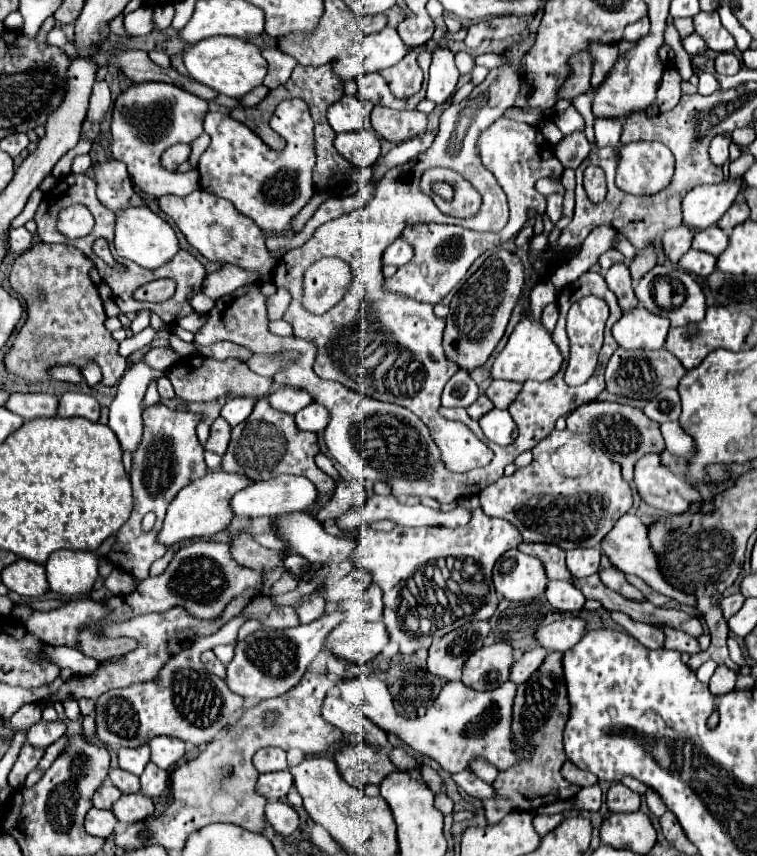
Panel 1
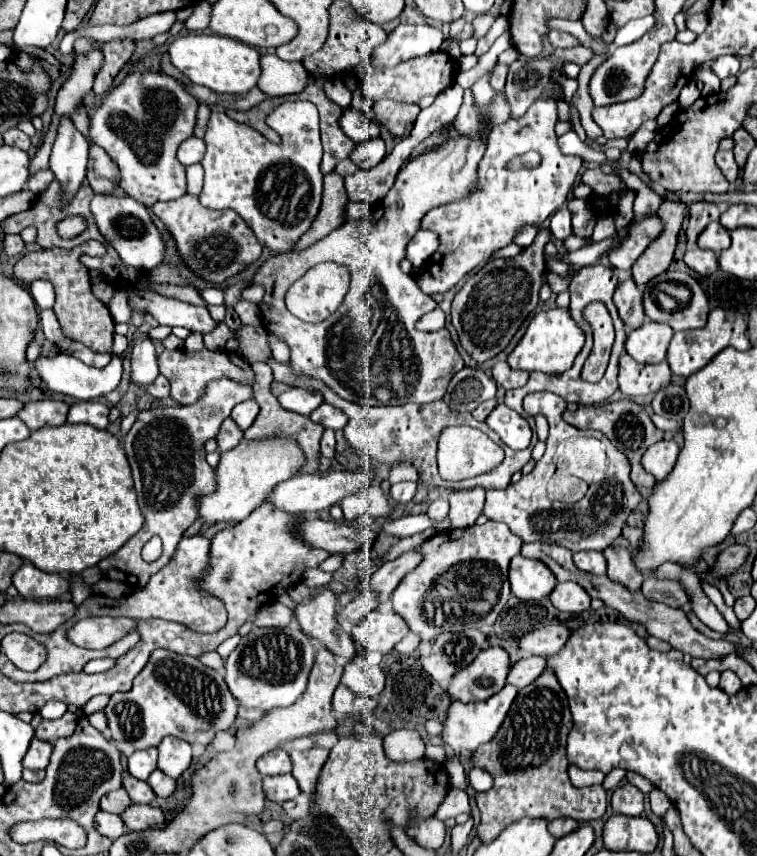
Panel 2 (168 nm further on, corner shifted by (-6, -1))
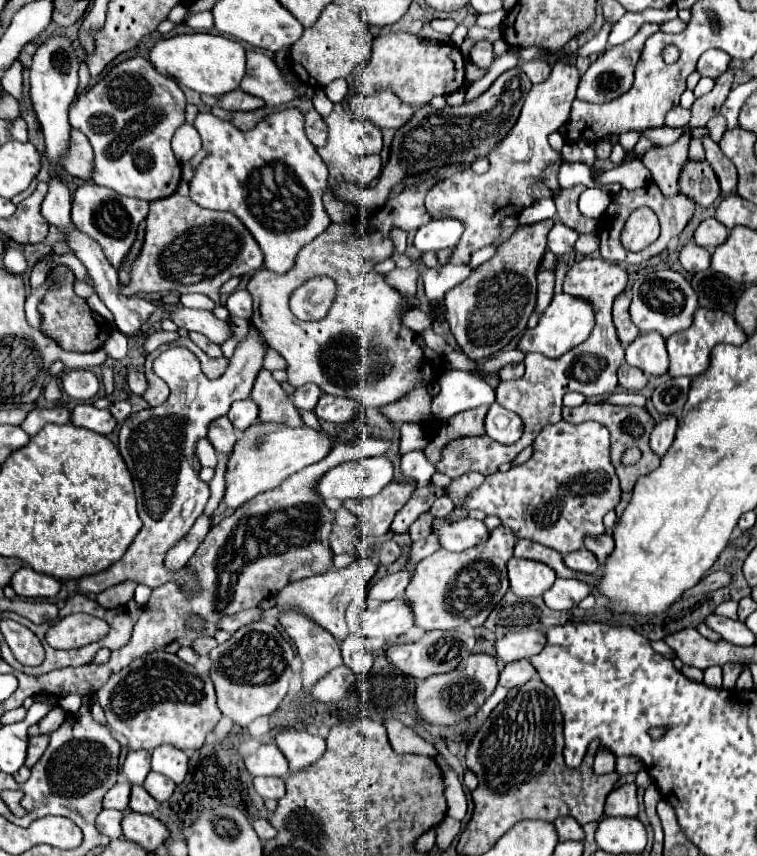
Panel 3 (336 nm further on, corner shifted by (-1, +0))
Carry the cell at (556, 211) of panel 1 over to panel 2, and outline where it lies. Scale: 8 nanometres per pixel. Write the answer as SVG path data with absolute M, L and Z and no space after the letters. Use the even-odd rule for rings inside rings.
M566 208L558 210L552 220L550 220L550 230L552 230L552 236L556 240L566 240L568 236L572 236L572 226L570 226L570 212Z

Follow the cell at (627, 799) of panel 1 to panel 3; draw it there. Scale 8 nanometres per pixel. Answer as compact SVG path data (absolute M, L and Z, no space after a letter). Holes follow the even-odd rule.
M621 785L607 795L605 815L613 817L637 817L637 787Z

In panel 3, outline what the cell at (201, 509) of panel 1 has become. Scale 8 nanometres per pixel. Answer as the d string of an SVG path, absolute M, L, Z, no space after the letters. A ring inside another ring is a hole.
M257 423L245 429L229 455L225 471L225 495L223 503L229 509L237 509L243 503L251 501L259 493L279 487L289 475L321 461L331 451L331 441L327 433L319 433L311 427L291 429L287 425L275 423Z

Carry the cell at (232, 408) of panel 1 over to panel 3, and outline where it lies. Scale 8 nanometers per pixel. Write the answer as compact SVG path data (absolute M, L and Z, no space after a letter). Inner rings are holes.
M245 399L245 401L235 401L227 413L227 417L231 419L231 423L239 429L245 431L249 425L253 425L257 421L257 405L253 399Z

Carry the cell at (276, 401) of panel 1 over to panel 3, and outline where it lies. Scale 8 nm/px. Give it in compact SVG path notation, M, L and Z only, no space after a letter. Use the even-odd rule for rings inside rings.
M311 383L311 385L303 385L295 389L295 393L291 395L291 401L299 411L313 411L319 401L319 395L321 395L319 387Z

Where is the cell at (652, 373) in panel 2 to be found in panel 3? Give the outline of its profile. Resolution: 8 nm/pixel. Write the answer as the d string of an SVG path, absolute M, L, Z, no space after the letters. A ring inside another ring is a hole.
M621 365L617 375L619 375L619 385L627 391L641 391L649 383L649 375L645 375L643 371L639 371L635 367Z

